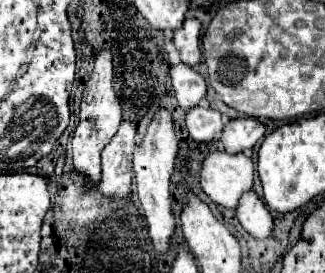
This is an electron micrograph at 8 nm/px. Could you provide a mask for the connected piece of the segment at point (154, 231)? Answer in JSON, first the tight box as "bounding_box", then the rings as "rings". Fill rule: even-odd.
{"bounding_box":[133,108,179,252],"rings":[[[161,108],[153,116],[153,120],[149,122],[145,138],[141,140],[141,144],[133,152],[133,170],[135,170],[135,178],[137,178],[137,194],[139,194],[139,200],[141,200],[143,210],[145,210],[145,220],[149,226],[149,238],[151,238],[153,246],[157,248],[157,252],[167,250],[169,238],[175,230],[169,184],[171,184],[171,174],[173,174],[177,150],[179,150],[179,142],[175,138],[175,124],[173,124],[171,112],[167,108]]]}

